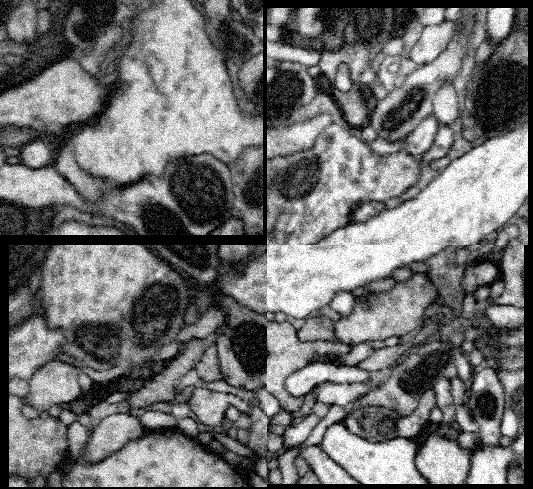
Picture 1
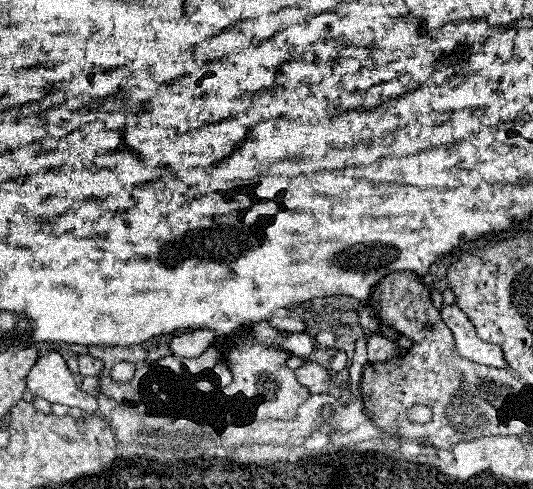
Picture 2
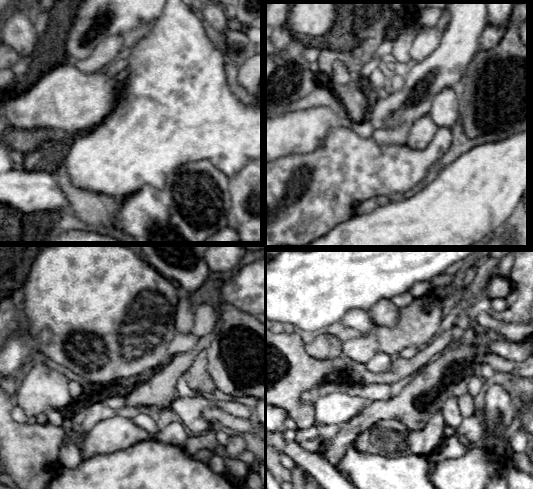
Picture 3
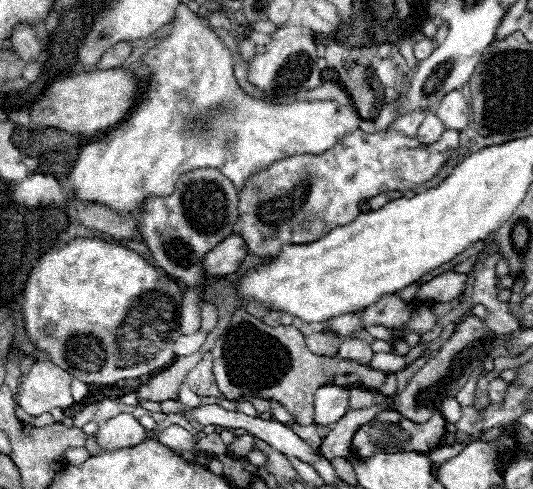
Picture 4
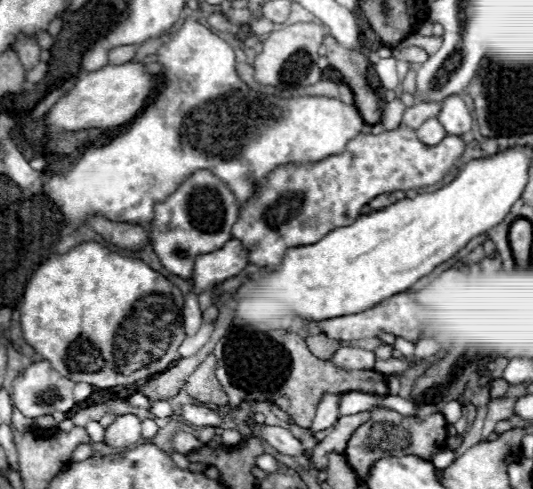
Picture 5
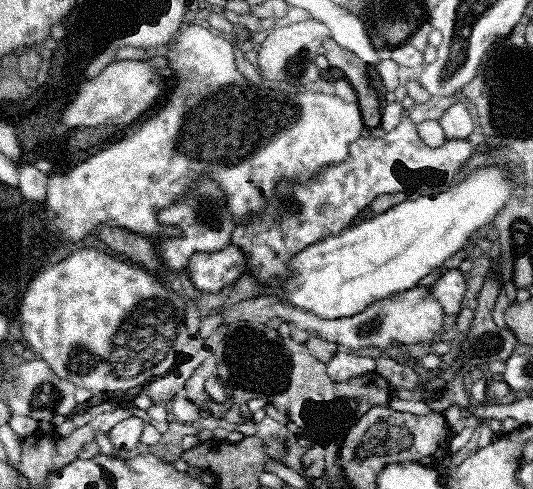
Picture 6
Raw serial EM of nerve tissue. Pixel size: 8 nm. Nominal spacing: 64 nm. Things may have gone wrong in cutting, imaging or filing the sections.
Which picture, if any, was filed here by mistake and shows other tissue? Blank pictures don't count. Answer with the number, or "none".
2

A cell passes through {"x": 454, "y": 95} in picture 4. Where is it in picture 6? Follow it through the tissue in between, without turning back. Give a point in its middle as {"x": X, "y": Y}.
{"x": 457, "y": 123}

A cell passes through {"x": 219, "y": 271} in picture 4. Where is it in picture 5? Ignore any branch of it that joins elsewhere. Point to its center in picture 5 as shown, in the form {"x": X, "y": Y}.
{"x": 214, "y": 267}

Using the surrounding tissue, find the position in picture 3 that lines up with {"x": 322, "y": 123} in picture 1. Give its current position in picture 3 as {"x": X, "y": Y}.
{"x": 321, "y": 120}

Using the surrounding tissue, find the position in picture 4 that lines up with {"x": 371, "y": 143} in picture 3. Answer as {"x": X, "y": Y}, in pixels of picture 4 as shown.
{"x": 378, "y": 139}

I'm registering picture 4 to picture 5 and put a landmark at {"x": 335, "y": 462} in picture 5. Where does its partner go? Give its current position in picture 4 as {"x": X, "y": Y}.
{"x": 335, "y": 462}

